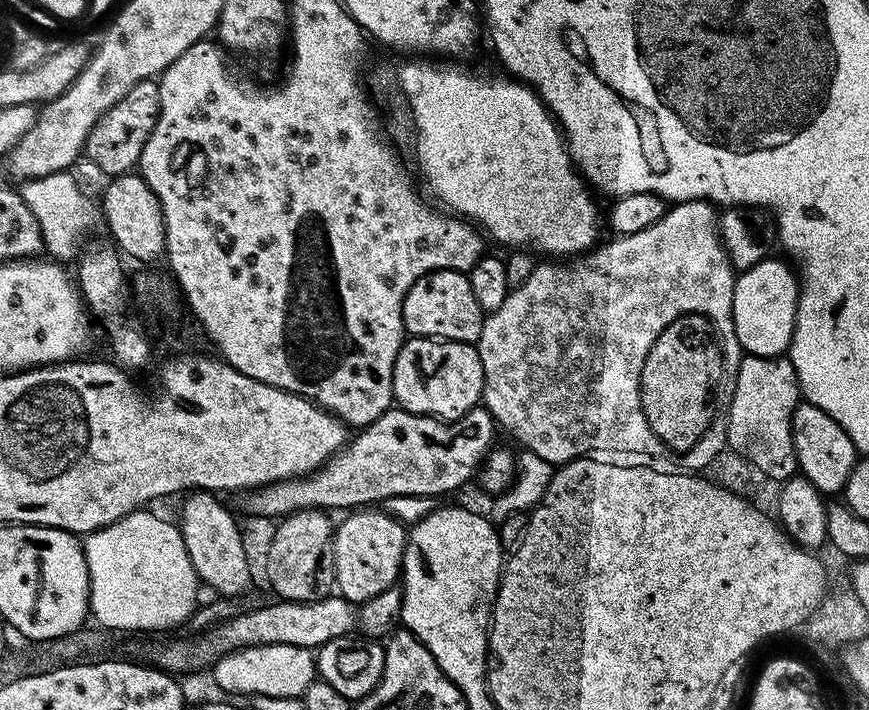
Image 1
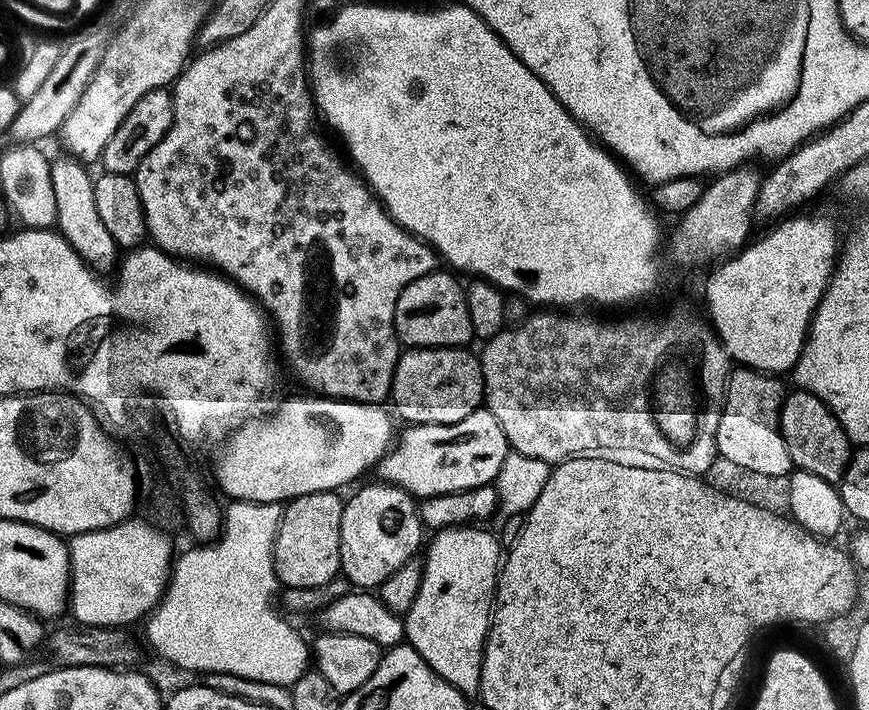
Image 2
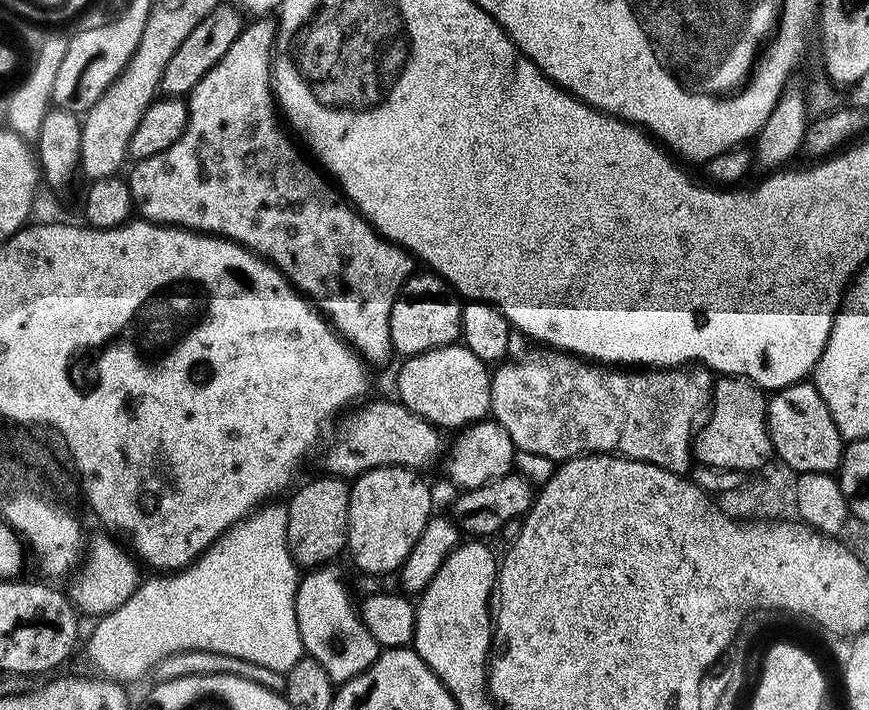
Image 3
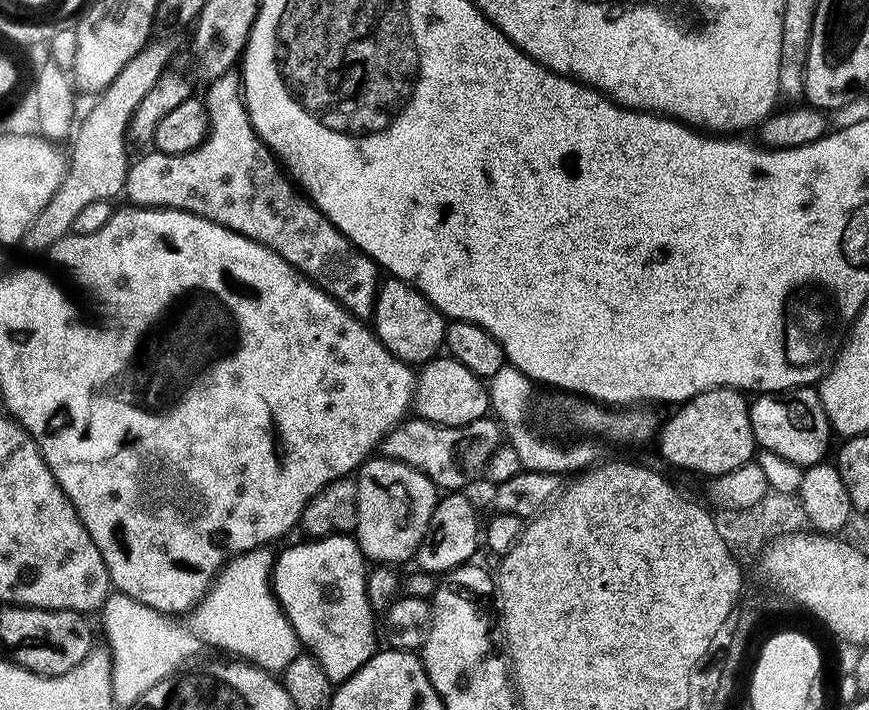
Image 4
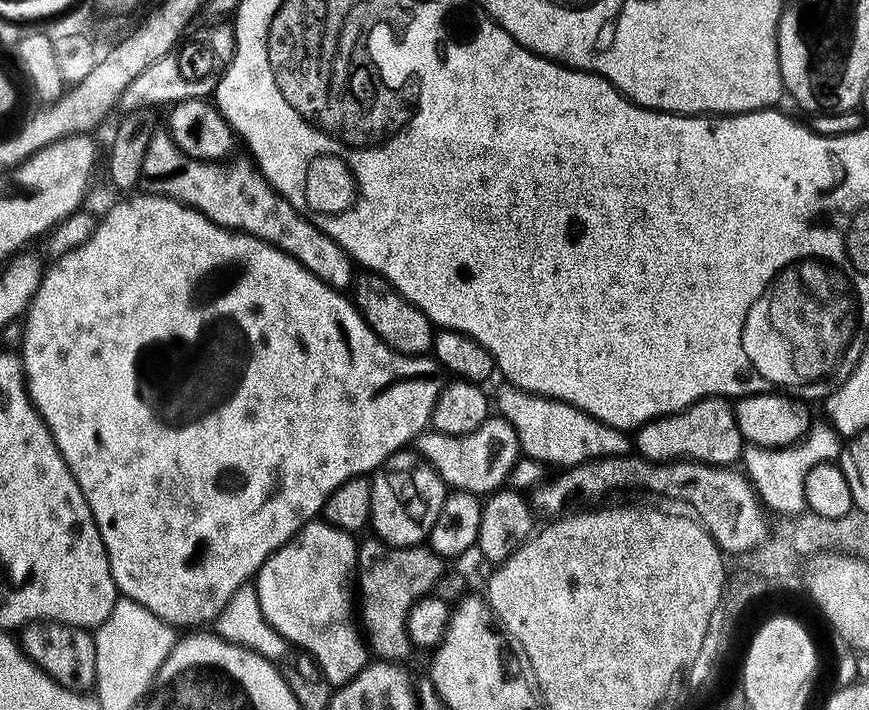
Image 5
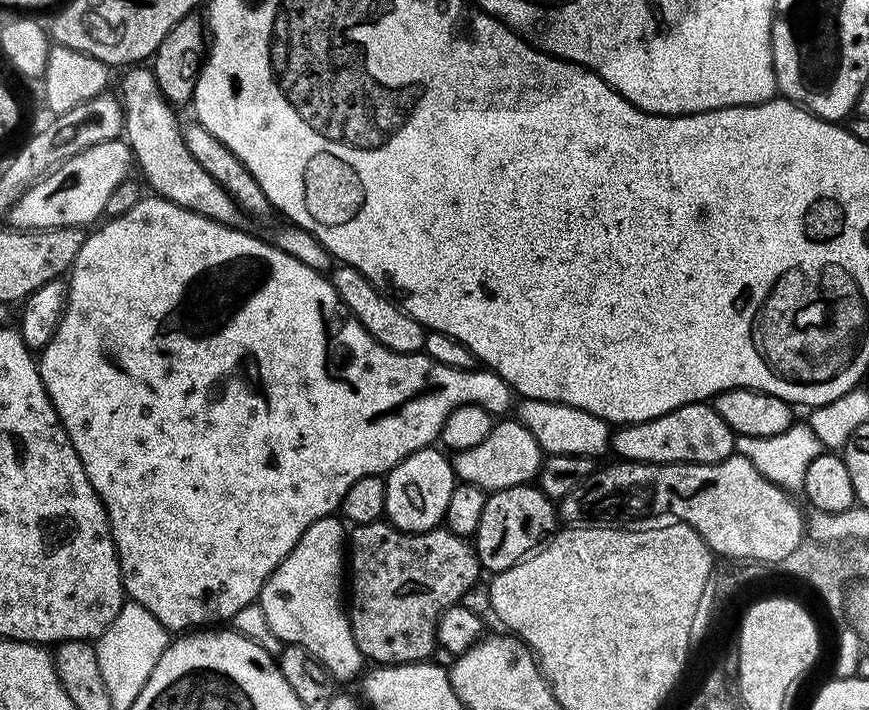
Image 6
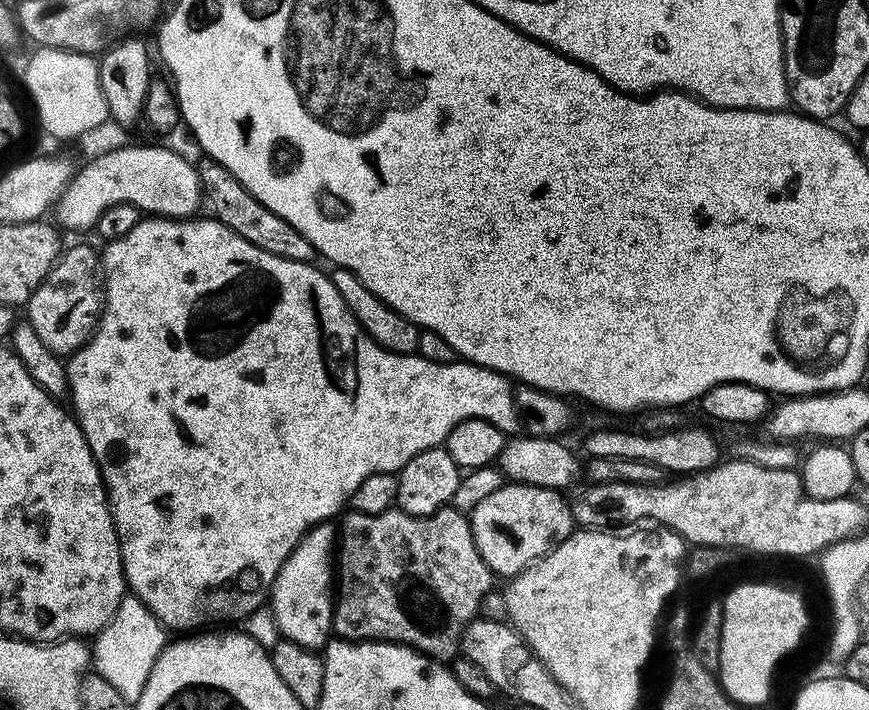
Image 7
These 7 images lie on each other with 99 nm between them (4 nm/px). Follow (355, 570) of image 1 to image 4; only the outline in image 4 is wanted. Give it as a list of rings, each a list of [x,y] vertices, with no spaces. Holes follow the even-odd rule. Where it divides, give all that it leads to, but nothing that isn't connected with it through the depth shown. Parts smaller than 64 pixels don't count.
[[[369,458],[360,465],[355,477],[358,486],[358,522],[355,538],[360,544],[365,557],[380,566],[400,566],[403,560],[411,561],[416,555],[418,546],[430,526],[434,506],[438,499],[438,488],[428,475],[408,464],[387,458]]]

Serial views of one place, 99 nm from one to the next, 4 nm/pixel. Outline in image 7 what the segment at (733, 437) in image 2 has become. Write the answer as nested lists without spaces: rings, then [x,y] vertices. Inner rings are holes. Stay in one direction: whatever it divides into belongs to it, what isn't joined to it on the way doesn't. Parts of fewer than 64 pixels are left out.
[[[677,426],[671,432],[645,434],[643,431],[622,432],[616,428],[600,428],[584,440],[587,455],[594,459],[624,458],[652,463],[664,469],[668,474],[695,474],[715,467],[721,459],[720,444],[708,432],[700,428],[683,428]],[[720,456],[720,457],[719,457]],[[676,472],[676,473],[672,473]]]

